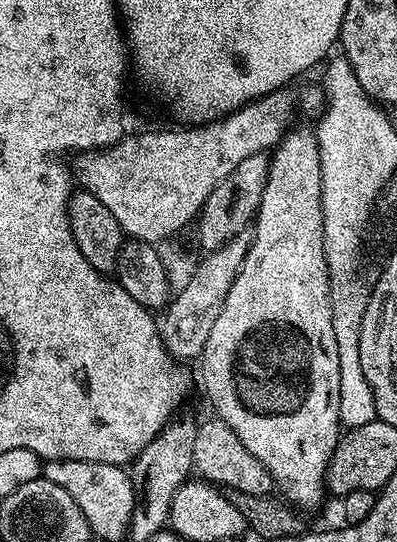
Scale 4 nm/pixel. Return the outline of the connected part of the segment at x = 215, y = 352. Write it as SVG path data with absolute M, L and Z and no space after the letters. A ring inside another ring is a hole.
M311 126L296 127L285 134L284 138L276 144L270 155L270 173L266 181L266 189L262 189L260 208L256 210L254 226L251 228L251 239L248 252L242 261L242 269L238 269L238 277L234 277L234 285L230 285L230 293L226 293L226 301L222 305L222 313L210 328L210 337L206 337L206 345L202 349L198 360L200 366L200 379L204 382L204 391L212 402L215 414L223 423L230 425L234 433L238 433L238 441L262 461L262 465L270 473L273 484L280 487L279 494L287 502L301 512L309 513L326 496L326 480L328 477L328 462L336 448L336 443L342 434L342 424L338 405L338 341L334 341L334 321L332 320L332 284L328 278L328 262L324 248L324 214L322 213L322 161L318 153L316 132Z

